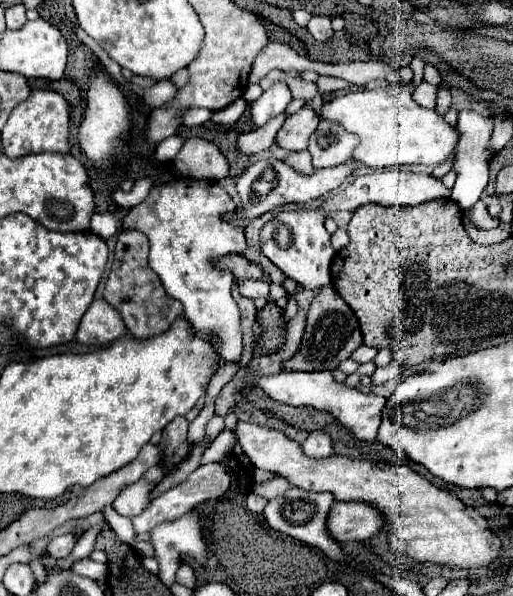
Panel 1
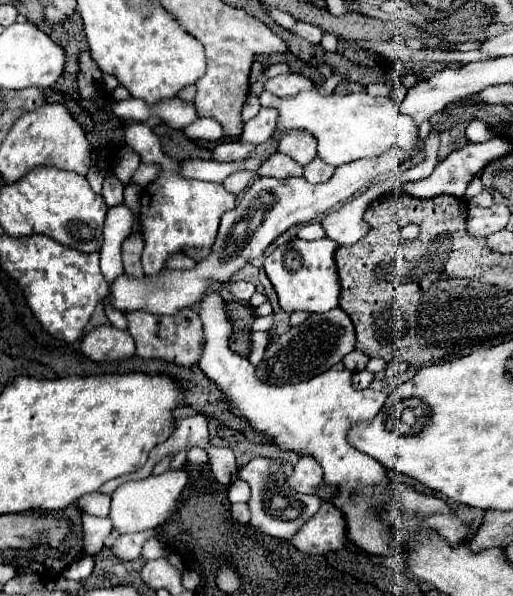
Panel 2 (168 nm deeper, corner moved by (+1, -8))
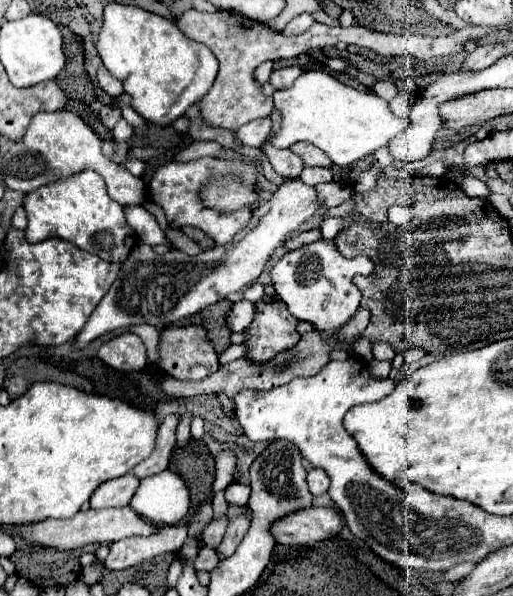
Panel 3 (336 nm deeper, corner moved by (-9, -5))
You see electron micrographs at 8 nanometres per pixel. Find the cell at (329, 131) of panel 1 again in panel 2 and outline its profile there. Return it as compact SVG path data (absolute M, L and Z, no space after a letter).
M316 157L312 163L308 163L304 167L304 177L310 183L324 183L334 175L334 169L330 165L324 165L324 161L320 161L320 157Z

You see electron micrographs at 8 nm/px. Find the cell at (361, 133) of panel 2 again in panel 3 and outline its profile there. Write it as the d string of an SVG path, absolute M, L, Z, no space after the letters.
M322 70L304 72L292 88L276 90L274 106L282 112L282 130L272 136L276 148L290 148L300 140L306 140L326 152L336 166L348 166L374 154L406 128L406 122L394 116L388 102L378 94L360 92Z

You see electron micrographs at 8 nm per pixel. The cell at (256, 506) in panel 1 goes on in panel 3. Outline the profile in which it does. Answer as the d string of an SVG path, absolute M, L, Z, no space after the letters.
M240 514L238 518L232 518L228 528L226 528L226 534L224 534L224 540L222 544L216 548L218 552L218 558L224 560L228 556L234 554L234 550L238 548L238 544L242 542L244 534L248 532L248 526L250 526L250 516L248 514Z

